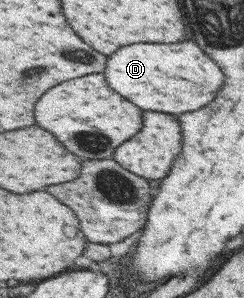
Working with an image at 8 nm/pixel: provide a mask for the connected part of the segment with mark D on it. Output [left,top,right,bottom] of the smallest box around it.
[109,41,225,115]

